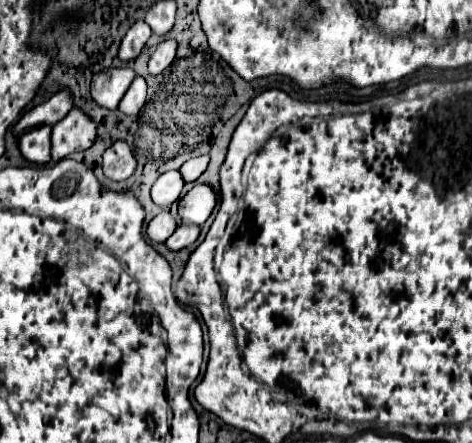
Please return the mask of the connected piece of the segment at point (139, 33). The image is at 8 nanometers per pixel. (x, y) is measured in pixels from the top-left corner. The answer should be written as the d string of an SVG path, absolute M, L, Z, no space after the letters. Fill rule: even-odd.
M136 21L120 43L120 51L118 51L120 61L128 63L128 61L136 59L140 55L142 47L146 45L146 41L150 39L150 35L152 35L152 29L144 21Z

